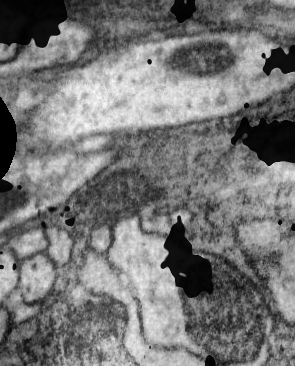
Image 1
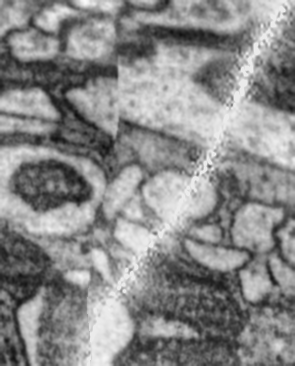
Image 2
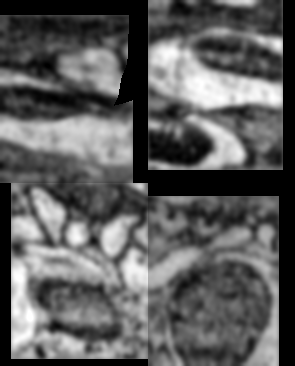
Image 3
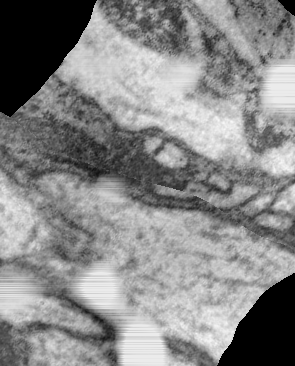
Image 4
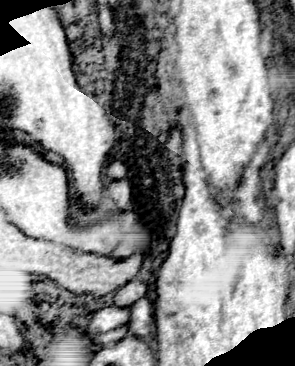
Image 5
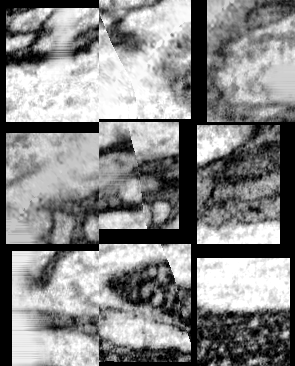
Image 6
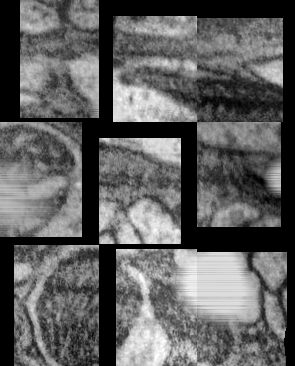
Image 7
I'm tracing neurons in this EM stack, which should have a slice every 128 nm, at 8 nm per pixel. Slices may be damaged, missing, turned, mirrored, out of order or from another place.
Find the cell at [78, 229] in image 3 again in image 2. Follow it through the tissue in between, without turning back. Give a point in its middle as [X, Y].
[206, 233]

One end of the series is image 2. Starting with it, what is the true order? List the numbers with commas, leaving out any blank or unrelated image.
2, 7, 3, 1, 5, 4, 6

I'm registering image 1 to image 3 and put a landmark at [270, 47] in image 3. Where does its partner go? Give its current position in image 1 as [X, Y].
[142, 55]

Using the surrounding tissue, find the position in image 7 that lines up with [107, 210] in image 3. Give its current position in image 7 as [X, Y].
[212, 205]

